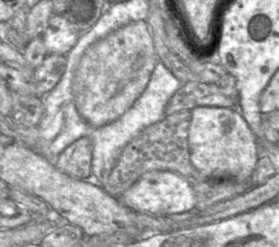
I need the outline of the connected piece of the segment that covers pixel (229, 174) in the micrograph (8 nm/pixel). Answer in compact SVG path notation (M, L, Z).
M196 107L188 129L190 161L206 178L249 182L259 160L258 140L237 108Z

